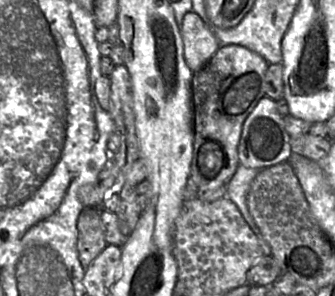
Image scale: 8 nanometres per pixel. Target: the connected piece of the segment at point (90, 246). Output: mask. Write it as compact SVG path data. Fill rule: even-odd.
M84 207L77 220L77 250L84 268L108 245L102 230L101 208Z

